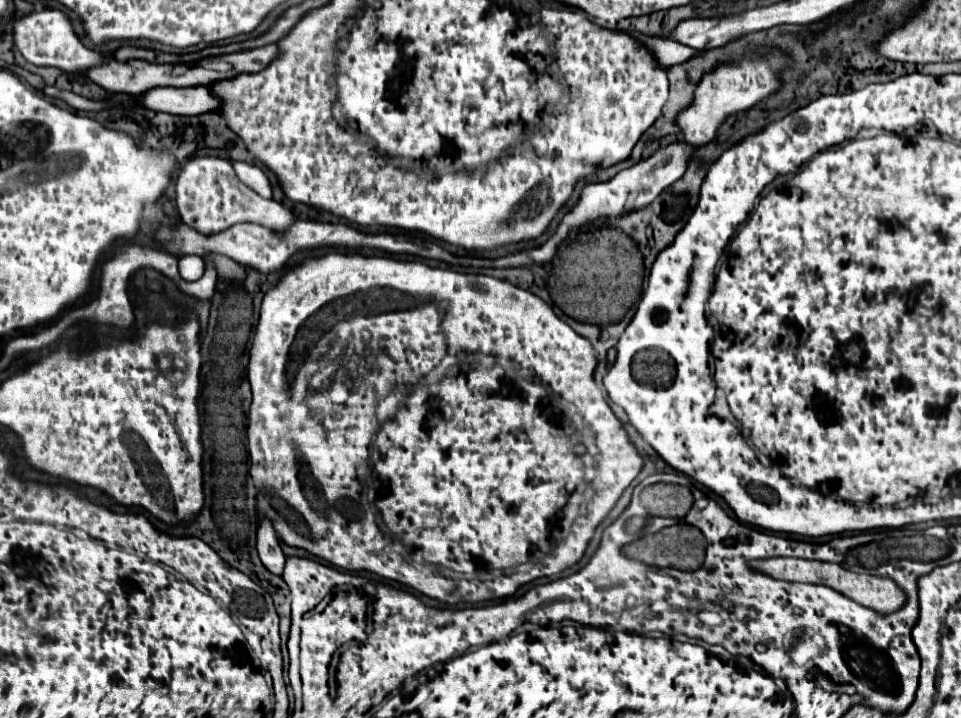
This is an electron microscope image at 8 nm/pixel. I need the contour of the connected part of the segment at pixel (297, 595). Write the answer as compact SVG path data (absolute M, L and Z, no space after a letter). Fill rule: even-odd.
M290 557L286 559L284 567L284 581L290 587L291 602L291 627L300 627L300 641L302 641L303 616L314 607L338 585L344 583L364 583L354 575L340 573L334 567L324 567L322 563L314 559L298 559Z

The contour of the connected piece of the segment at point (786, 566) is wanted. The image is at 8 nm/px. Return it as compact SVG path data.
M774 557L774 559L762 559L752 561L750 567L754 571L760 571L762 575L770 575L772 579L780 581L798 581L798 583L814 583L814 585L826 585L844 597L850 597L852 601L858 601L860 605L874 609L876 613L894 613L894 609L900 609L906 603L906 593L894 585L890 577L878 577L868 573L854 573L838 563L824 563L824 561L808 561L808 559L792 559L792 557Z

